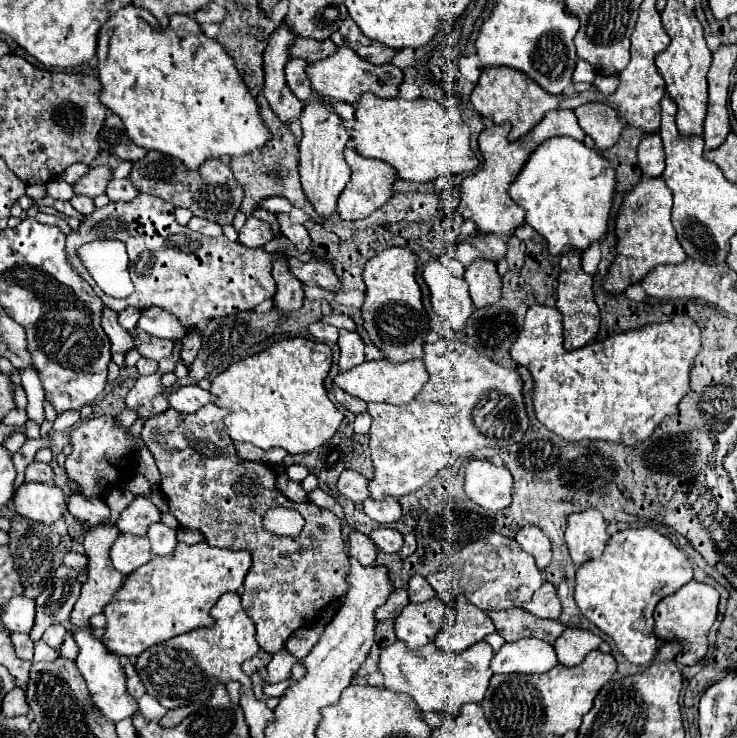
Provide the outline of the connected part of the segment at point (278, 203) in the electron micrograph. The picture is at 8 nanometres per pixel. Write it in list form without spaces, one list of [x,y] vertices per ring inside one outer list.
[[[272,196],[272,198],[264,198],[260,202],[262,208],[268,208],[270,212],[290,212],[292,210],[292,204],[286,200],[286,198],[278,198],[278,196]]]

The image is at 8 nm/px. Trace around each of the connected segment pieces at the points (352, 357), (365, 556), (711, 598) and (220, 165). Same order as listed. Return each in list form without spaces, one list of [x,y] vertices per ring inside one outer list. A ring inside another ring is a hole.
[[[340,330],[338,346],[340,346],[340,362],[338,362],[340,370],[350,370],[366,360],[364,340],[358,336],[358,332]]]
[[[362,532],[350,534],[350,556],[354,556],[362,566],[372,566],[376,562],[378,548],[376,544]]]
[[[692,580],[680,592],[674,592],[672,596],[660,600],[660,604],[656,606],[656,612],[654,612],[656,636],[684,646],[684,652],[678,654],[680,664],[694,666],[706,656],[706,652],[710,648],[708,634],[718,618],[718,602],[720,602],[720,594],[714,586]]]
[[[150,150],[142,160],[134,162],[134,168],[130,172],[130,180],[134,182],[134,186],[140,192],[158,196],[162,200],[168,200],[172,206],[180,206],[180,208],[188,208],[194,212],[194,216],[212,220],[220,226],[232,224],[236,212],[240,210],[240,202],[242,202],[242,186],[236,182],[236,178],[232,176],[232,170],[228,164],[224,164],[222,160],[210,160],[204,164],[204,178],[200,172],[190,172],[182,162]]]

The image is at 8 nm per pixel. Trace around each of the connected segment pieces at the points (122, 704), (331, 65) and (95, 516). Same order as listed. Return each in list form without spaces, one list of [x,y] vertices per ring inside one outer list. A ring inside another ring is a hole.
[[[90,622],[84,628],[74,628],[72,636],[74,636],[74,640],[76,640],[78,648],[80,648],[80,652],[76,656],[78,670],[84,676],[86,684],[88,684],[88,690],[92,694],[92,702],[96,704],[96,708],[100,708],[100,712],[110,722],[120,722],[122,718],[134,714],[138,710],[138,704],[136,704],[136,700],[132,700],[126,694],[126,676],[124,676],[124,672],[120,668],[118,656],[114,652],[110,652],[104,644],[100,644],[98,638],[94,638]]]
[[[340,48],[334,56],[328,56],[324,60],[312,62],[306,68],[306,74],[312,82],[312,90],[324,98],[348,102],[348,104],[358,104],[360,96],[364,92],[374,92],[380,98],[396,98],[400,92],[400,84],[404,80],[404,74],[398,66],[394,64],[370,64],[368,60],[362,60],[352,48]]]
[[[80,494],[68,498],[68,512],[90,526],[106,524],[110,518],[110,508],[102,498],[86,498]]]

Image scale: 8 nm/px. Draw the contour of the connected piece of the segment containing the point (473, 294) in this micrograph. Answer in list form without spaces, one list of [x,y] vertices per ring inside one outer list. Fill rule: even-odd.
[[[478,260],[472,268],[466,268],[464,280],[470,286],[470,298],[476,308],[484,308],[500,302],[502,278],[496,270],[496,264],[490,260]]]

